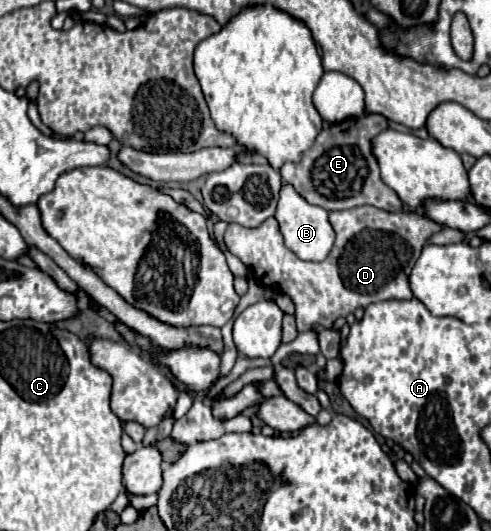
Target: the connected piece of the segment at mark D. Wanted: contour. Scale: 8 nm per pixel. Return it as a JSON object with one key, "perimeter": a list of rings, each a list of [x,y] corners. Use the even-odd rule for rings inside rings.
{"perimeter":[[[374,206],[330,212],[330,224],[336,230],[336,242],[322,262],[300,260],[288,250],[276,218],[264,220],[258,228],[228,224],[224,236],[228,250],[254,272],[258,284],[280,290],[294,300],[300,332],[310,330],[314,324],[332,328],[340,316],[346,316],[360,306],[366,308],[368,304],[382,300],[410,300],[412,290],[408,276],[430,236],[444,230],[444,226],[414,210],[390,214]]]}

